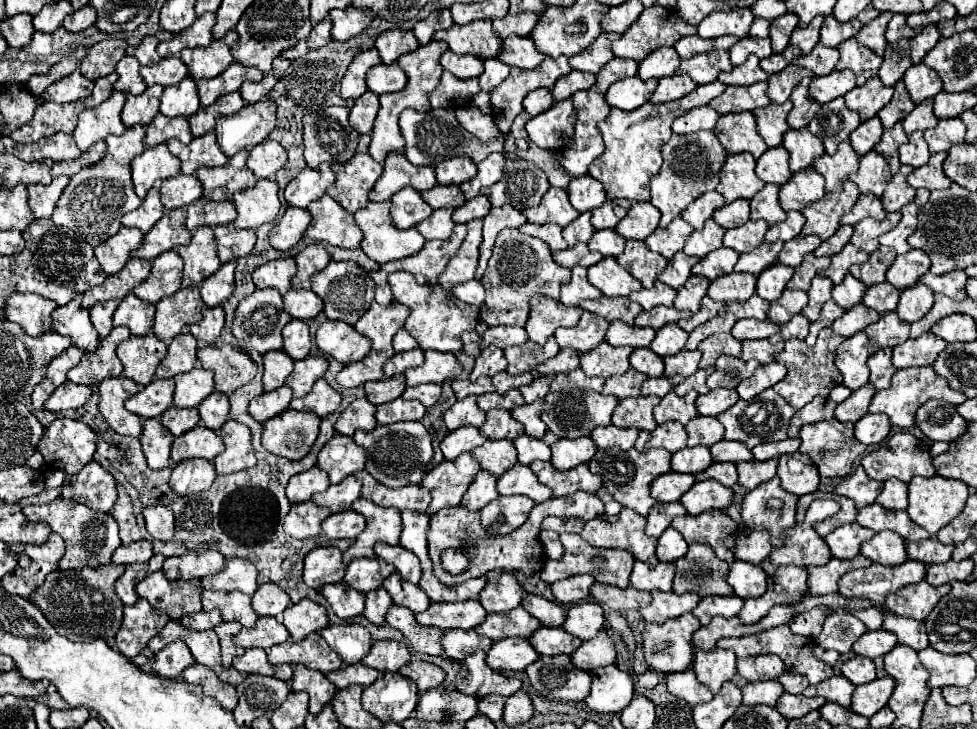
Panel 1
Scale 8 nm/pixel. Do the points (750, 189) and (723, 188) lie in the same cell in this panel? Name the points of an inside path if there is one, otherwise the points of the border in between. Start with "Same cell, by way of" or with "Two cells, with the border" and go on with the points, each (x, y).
Same cell, by way of (737, 189)

